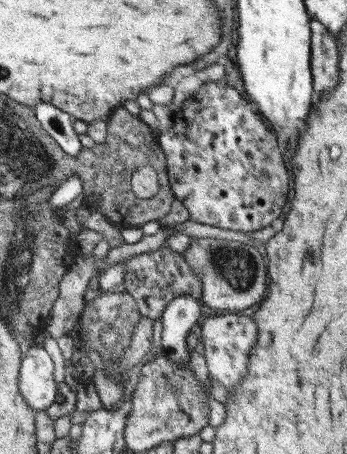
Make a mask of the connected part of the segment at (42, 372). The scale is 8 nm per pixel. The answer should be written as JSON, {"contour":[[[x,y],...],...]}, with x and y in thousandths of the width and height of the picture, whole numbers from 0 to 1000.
{"contour":[[[86,756],[58,804],[58,866],[110,910],[133,905],[161,883],[156,795],[121,760]]]}

